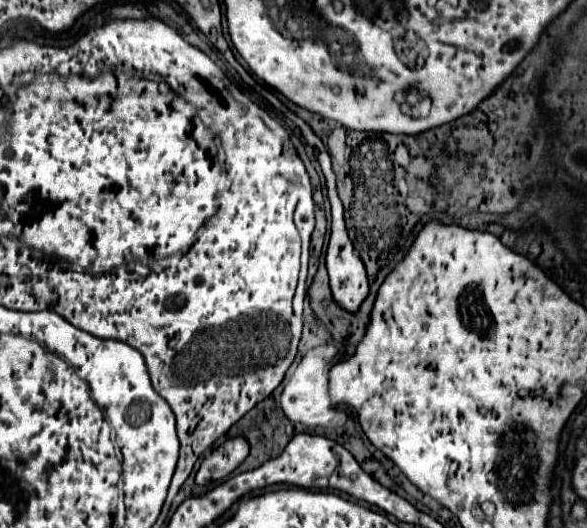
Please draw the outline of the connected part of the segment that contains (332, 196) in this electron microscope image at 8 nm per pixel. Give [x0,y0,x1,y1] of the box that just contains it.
[276,103,369,311]

